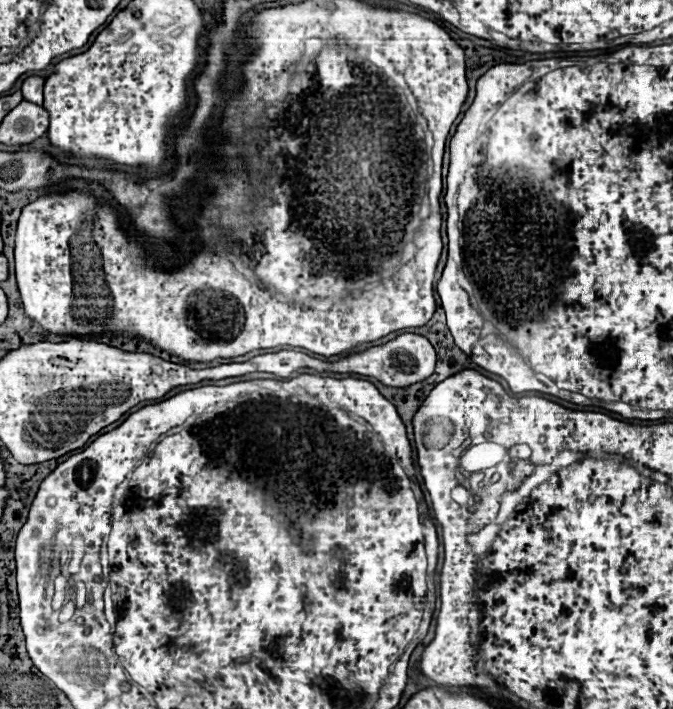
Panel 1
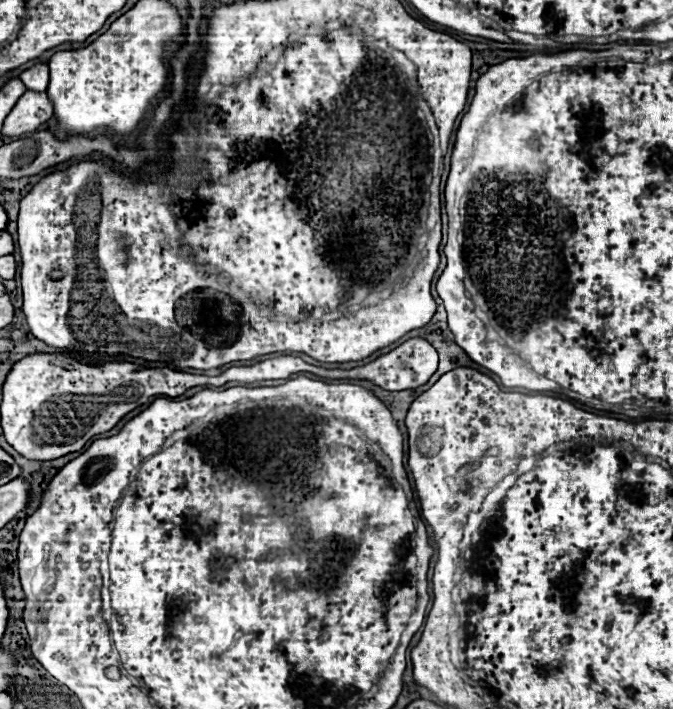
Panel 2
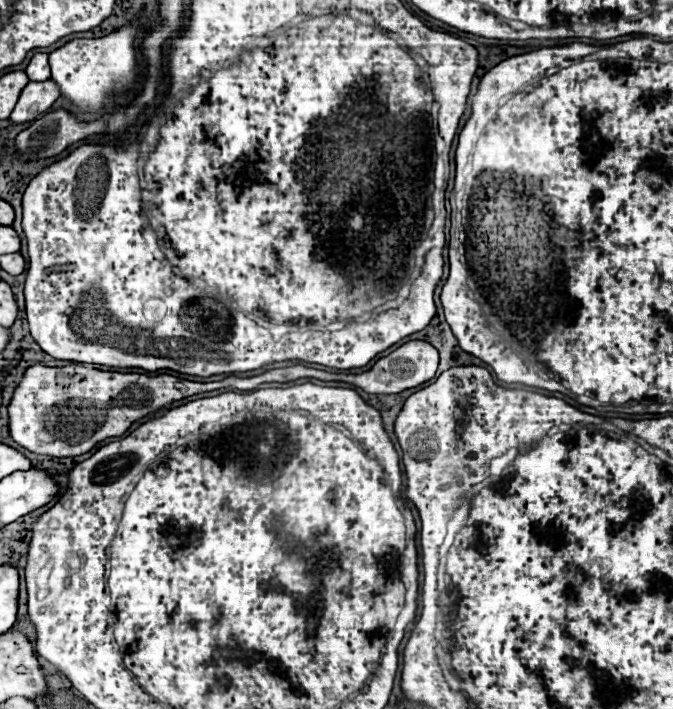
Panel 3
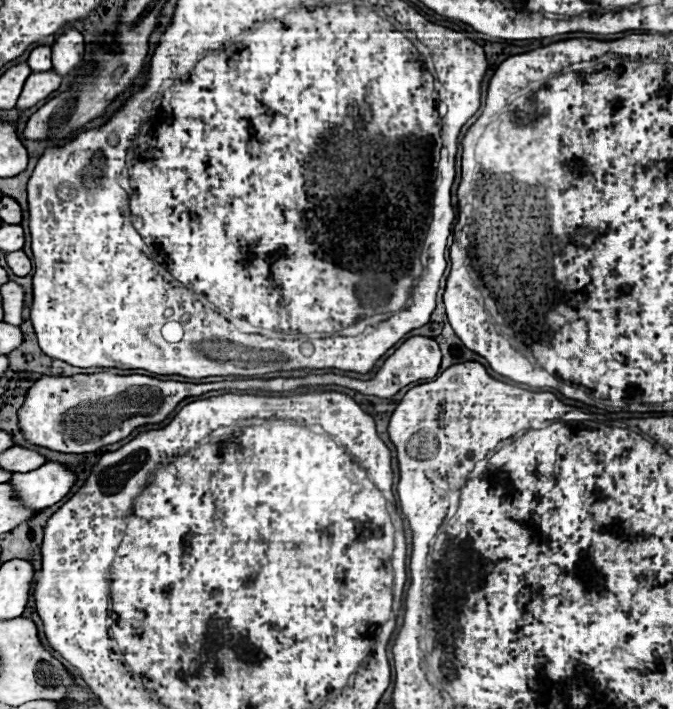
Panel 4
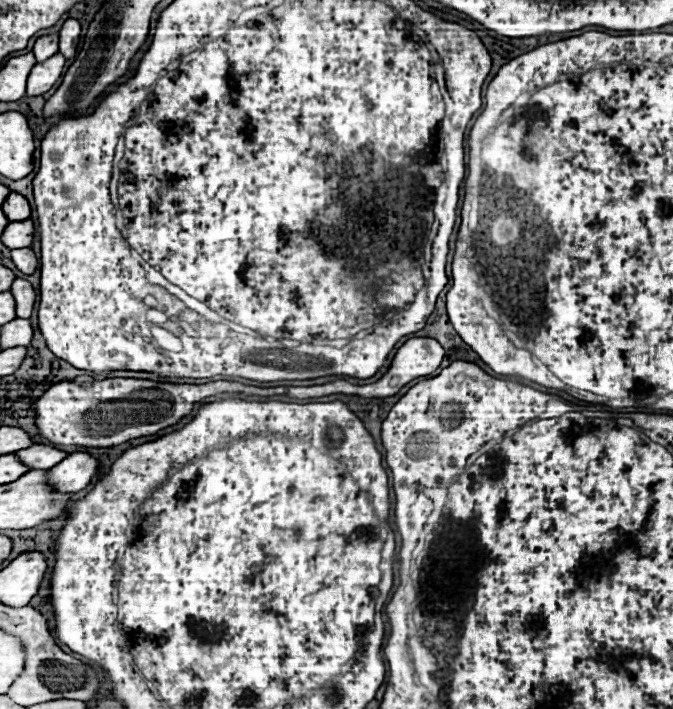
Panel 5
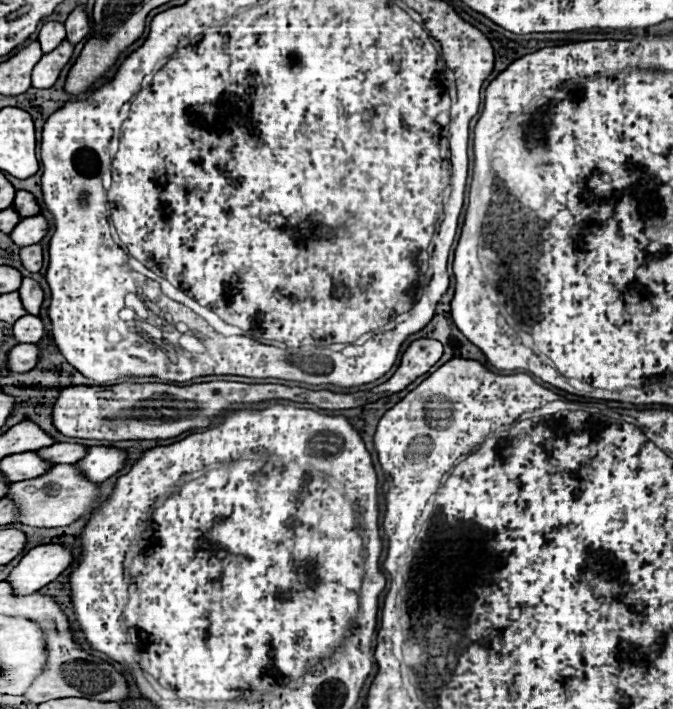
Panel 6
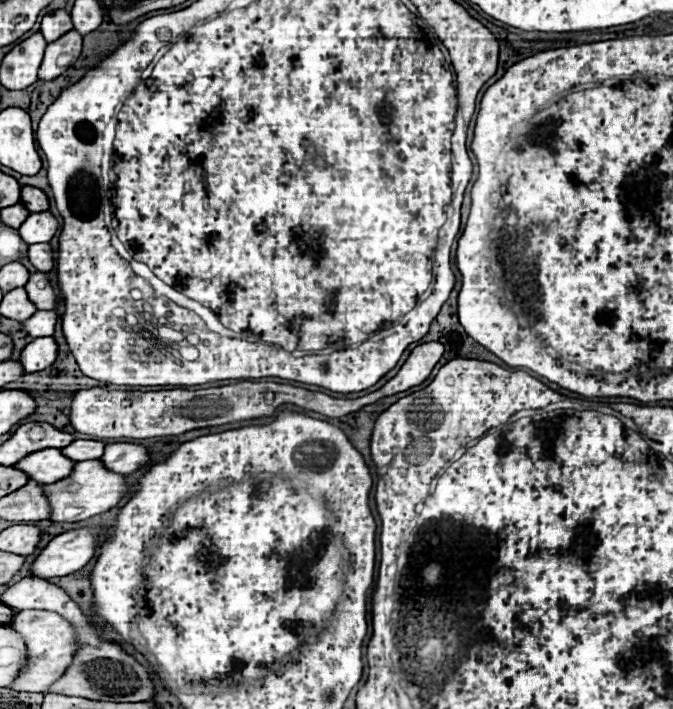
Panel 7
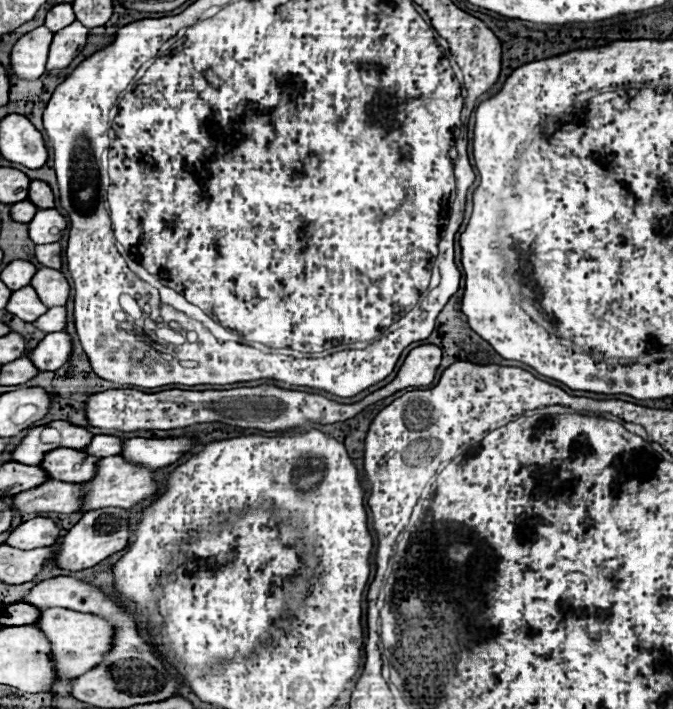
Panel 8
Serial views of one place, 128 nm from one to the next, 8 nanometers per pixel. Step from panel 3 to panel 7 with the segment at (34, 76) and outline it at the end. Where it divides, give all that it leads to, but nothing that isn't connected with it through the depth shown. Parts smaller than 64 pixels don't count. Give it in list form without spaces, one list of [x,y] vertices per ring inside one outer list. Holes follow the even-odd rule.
[[[56,10],[54,14],[44,16],[40,32],[44,34],[44,38],[46,38],[48,42],[54,42],[54,40],[60,38],[62,34],[66,34],[70,28],[74,28],[70,14],[68,14],[66,10]]]

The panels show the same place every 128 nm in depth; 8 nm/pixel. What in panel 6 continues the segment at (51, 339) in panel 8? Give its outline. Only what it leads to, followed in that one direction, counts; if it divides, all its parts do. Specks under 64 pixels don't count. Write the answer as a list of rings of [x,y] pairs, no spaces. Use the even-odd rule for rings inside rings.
[[[18,344],[8,354],[8,368],[10,372],[18,372],[18,374],[26,370],[34,370],[38,358],[40,358],[38,344]]]

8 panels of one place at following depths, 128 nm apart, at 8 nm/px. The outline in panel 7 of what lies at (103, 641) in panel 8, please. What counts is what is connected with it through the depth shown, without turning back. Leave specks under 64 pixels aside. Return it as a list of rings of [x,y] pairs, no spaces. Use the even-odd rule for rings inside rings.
[[[22,610],[6,626],[20,632],[28,646],[28,668],[10,686],[18,692],[46,692],[58,678],[62,678],[68,666],[72,666],[74,654],[80,648],[78,636],[70,622],[66,622],[60,614],[54,614],[50,610]]]

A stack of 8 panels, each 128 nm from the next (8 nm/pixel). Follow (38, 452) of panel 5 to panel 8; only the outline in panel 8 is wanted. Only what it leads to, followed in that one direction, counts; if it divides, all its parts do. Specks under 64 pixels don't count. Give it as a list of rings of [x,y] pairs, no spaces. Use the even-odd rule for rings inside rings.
[[[98,434],[92,438],[90,446],[84,448],[84,452],[88,454],[94,454],[94,456],[100,456],[100,458],[106,458],[106,456],[116,456],[116,454],[122,454],[124,450],[124,440],[118,438],[118,436],[108,436],[108,434]]]

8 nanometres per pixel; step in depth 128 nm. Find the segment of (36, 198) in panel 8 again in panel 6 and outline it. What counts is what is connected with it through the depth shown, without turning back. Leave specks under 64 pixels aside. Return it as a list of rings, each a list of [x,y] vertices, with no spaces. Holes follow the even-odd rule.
[[[18,190],[18,192],[16,192],[16,198],[14,198],[14,204],[12,204],[12,206],[18,210],[18,214],[20,214],[22,218],[40,214],[40,204],[36,202],[34,194],[30,194],[30,192],[26,192],[26,190]]]

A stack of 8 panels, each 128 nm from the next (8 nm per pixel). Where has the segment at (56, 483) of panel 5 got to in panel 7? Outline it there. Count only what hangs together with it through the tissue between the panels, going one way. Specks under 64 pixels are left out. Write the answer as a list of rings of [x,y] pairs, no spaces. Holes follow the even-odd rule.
[[[116,442],[116,444],[106,446],[104,456],[100,460],[104,462],[106,468],[118,474],[132,474],[132,472],[138,472],[140,468],[146,468],[152,456],[150,456],[150,450],[140,444]]]

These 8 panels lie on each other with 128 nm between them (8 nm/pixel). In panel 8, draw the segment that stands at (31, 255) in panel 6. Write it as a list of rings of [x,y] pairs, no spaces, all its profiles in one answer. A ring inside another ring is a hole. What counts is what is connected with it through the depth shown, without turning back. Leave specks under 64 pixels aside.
[[[42,244],[42,246],[36,246],[36,258],[42,266],[46,268],[54,268],[54,270],[60,270],[62,268],[62,256],[60,256],[62,248],[60,244]]]

